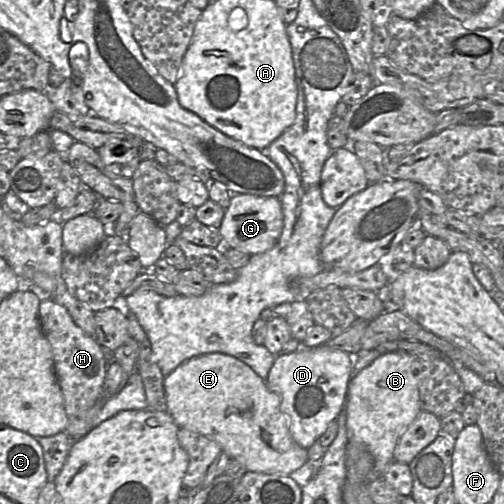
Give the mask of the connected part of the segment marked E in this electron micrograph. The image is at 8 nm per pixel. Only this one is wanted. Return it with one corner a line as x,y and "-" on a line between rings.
224,353
192,357
175,368
164,380
167,411
179,428
203,434
215,440
229,458
240,461
247,471
291,475
308,461
307,449
292,438
289,421
283,414
279,396
246,363

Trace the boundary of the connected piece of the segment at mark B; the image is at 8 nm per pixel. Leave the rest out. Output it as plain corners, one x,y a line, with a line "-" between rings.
405,351
388,352
382,354
349,381
344,406
348,440
360,440
369,448
374,458
372,479
383,478
387,466
394,461
393,451
397,440
422,411
418,387
419,372
420,359
416,356

